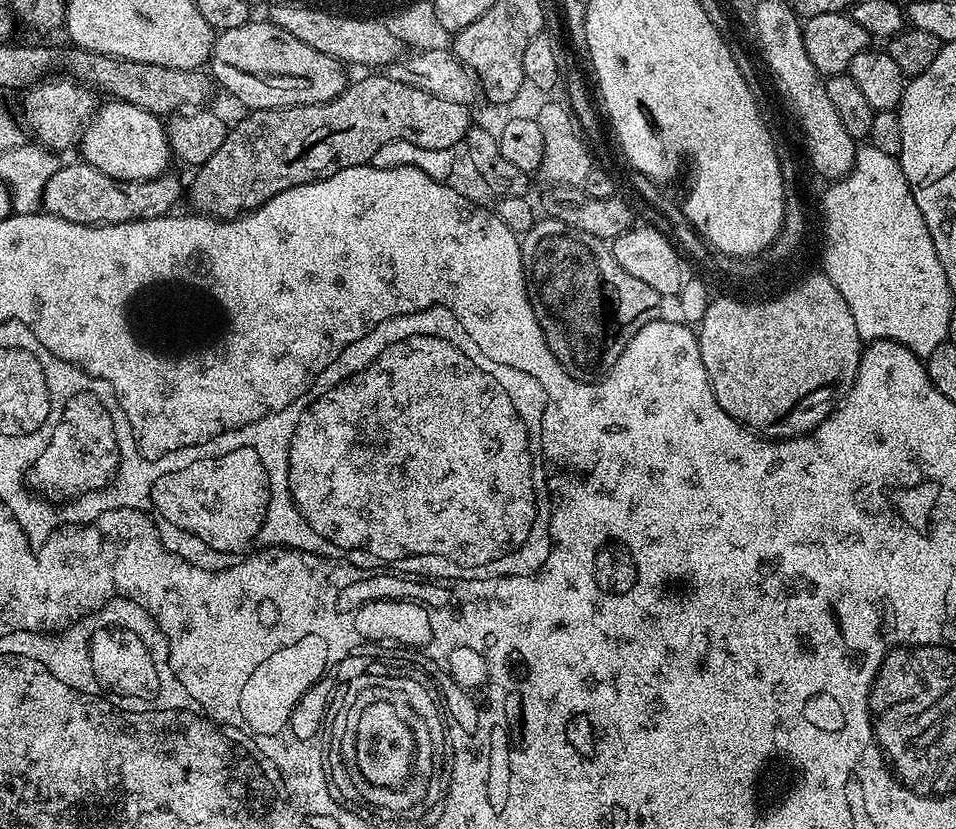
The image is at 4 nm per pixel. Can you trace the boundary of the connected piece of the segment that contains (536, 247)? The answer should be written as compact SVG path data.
M544 218L533 224L529 232L523 233L520 253L524 280L528 284L528 300L554 358L558 358L560 365L576 380L594 384L604 379L606 369L620 357L622 350L628 345L634 325L652 314L647 312L654 311L662 304L658 290L646 286L646 282L634 278L634 274L626 274L626 270L618 266L611 247L605 241L599 240L594 234L571 228L560 220Z

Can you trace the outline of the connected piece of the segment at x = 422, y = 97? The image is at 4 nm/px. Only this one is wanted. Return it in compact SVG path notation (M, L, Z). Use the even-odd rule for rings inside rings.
M368 74L365 80L360 80L357 84L349 83L344 91L339 96L335 96L330 102L299 104L293 108L257 108L249 111L245 120L238 121L236 125L233 123L229 127L226 142L222 142L222 146L218 146L217 152L205 164L199 165L195 169L196 177L192 180L192 189L189 192L187 189L186 192L186 200L192 203L191 211L196 214L211 214L217 218L235 218L245 212L252 211L253 208L261 208L270 198L274 198L274 194L278 194L282 190L290 190L294 186L302 186L303 184L313 184L338 174L338 170L343 168L353 168L359 164L367 164L372 161L374 154L378 150L382 150L382 146L386 146L390 142L398 142L399 140L414 142L414 146L422 146L426 150L452 150L455 149L455 144L457 146L463 145L464 138L468 135L468 129L473 127L474 124L474 116L469 105L450 102L447 98L438 98L435 94L426 94L426 90L418 90L414 86L398 82L390 74L376 75L380 74Z

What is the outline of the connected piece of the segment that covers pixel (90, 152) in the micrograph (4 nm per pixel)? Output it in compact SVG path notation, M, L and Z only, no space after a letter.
M109 99L104 103L92 113L88 123L84 125L84 131L78 137L78 149L84 155L81 156L83 163L94 166L102 174L115 180L153 180L156 176L165 175L169 171L170 149L161 117L121 100Z

